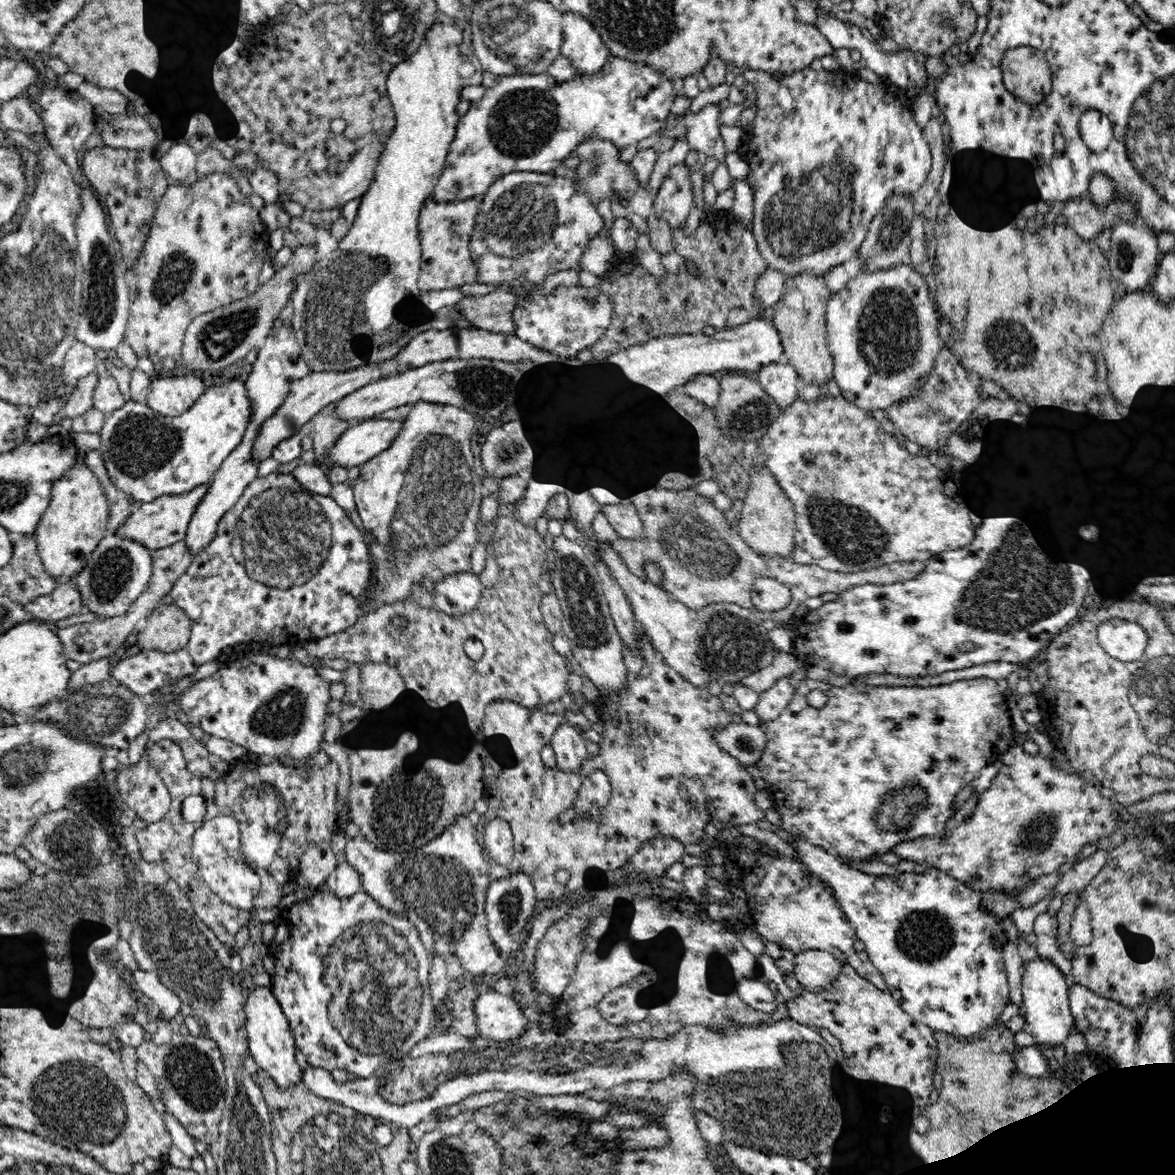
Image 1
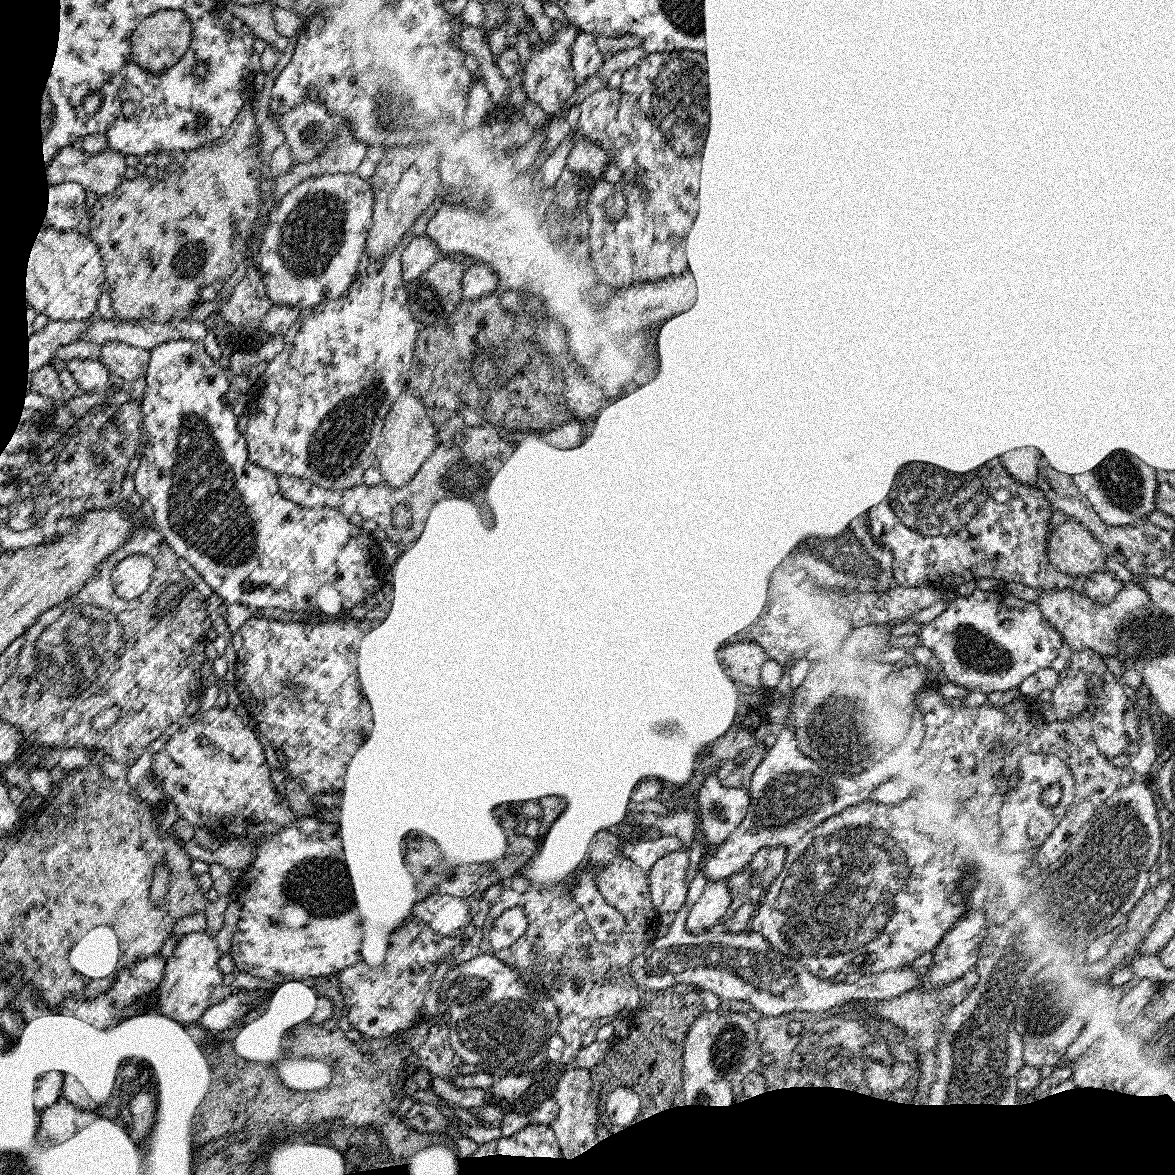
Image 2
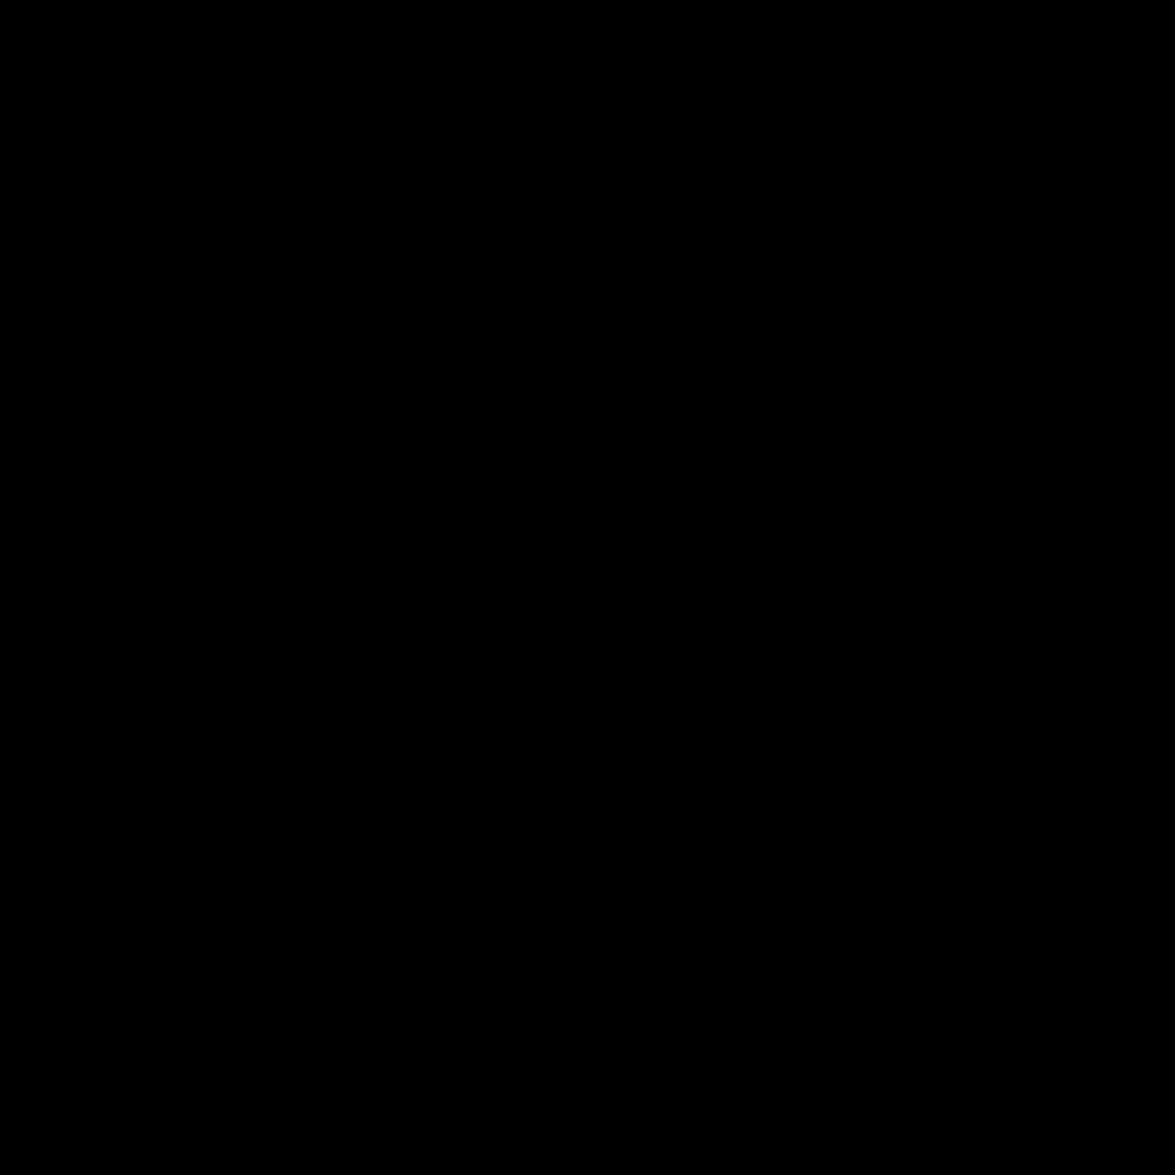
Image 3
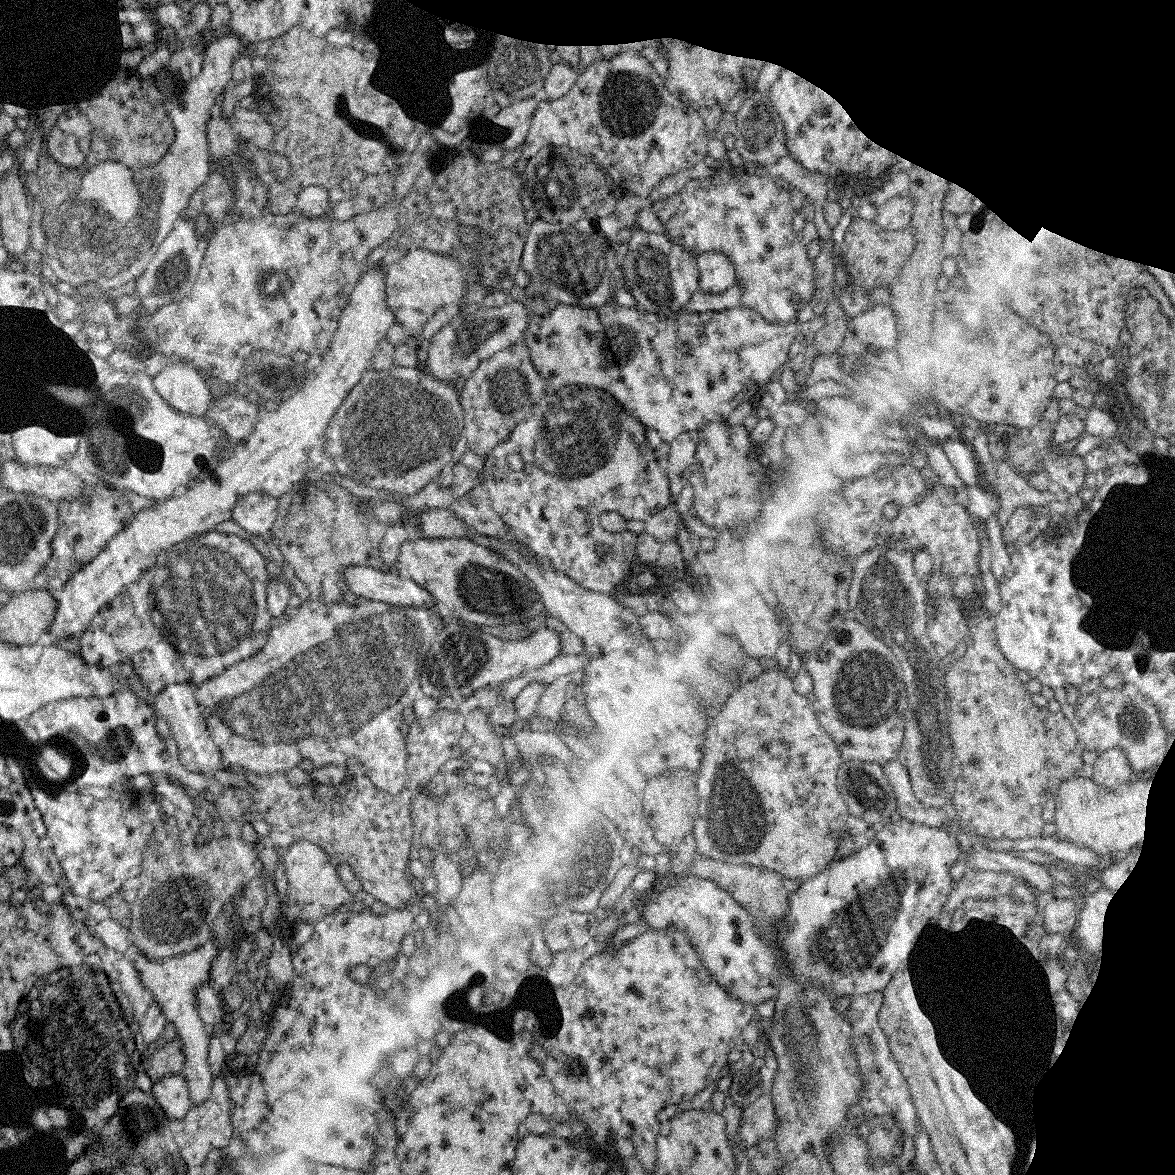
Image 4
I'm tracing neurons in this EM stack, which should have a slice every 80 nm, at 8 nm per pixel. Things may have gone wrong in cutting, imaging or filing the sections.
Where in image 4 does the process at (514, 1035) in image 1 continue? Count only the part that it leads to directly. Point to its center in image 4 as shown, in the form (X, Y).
(172, 1094)

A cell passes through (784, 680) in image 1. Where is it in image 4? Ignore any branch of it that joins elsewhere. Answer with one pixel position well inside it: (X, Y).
(565, 965)

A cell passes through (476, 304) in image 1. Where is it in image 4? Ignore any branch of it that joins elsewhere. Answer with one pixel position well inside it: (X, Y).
(475, 509)

